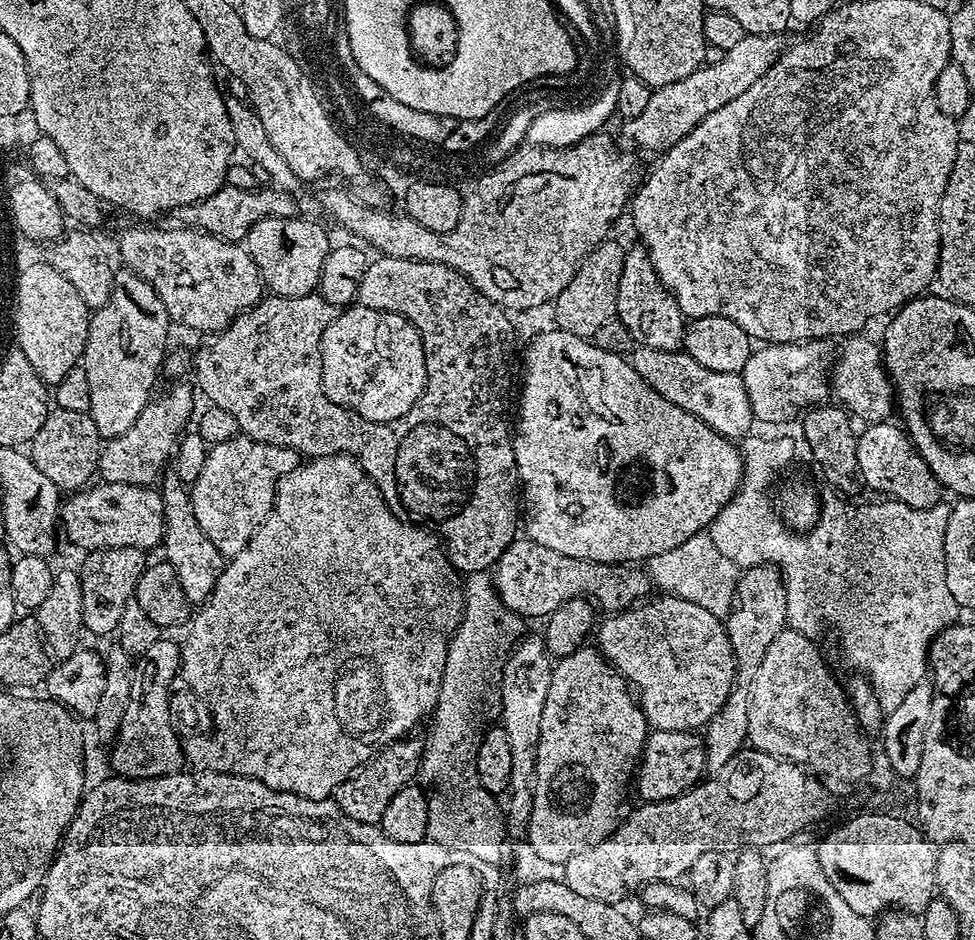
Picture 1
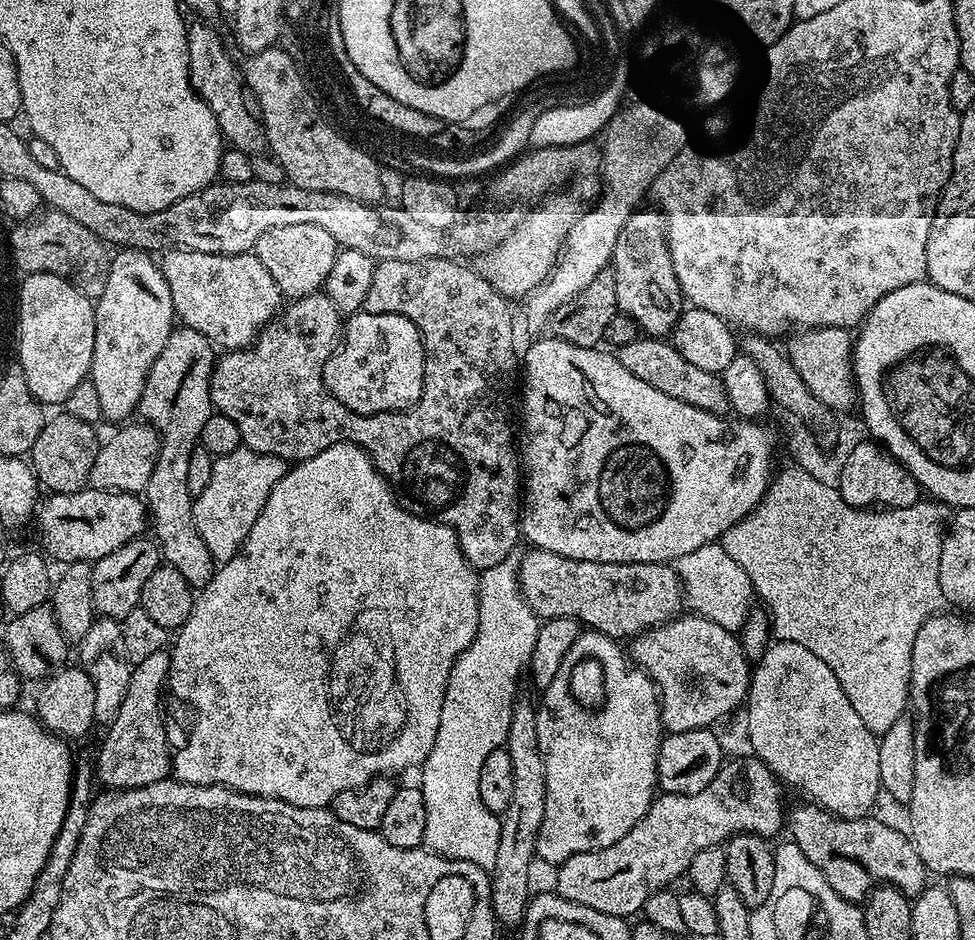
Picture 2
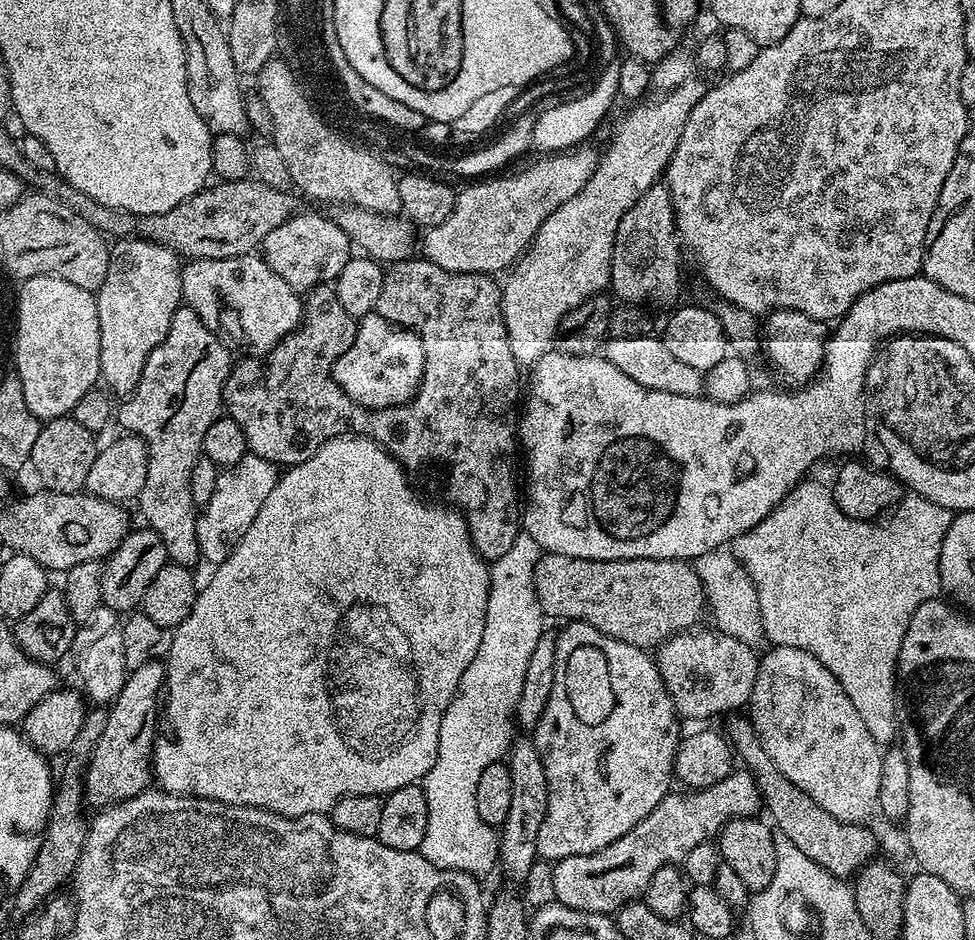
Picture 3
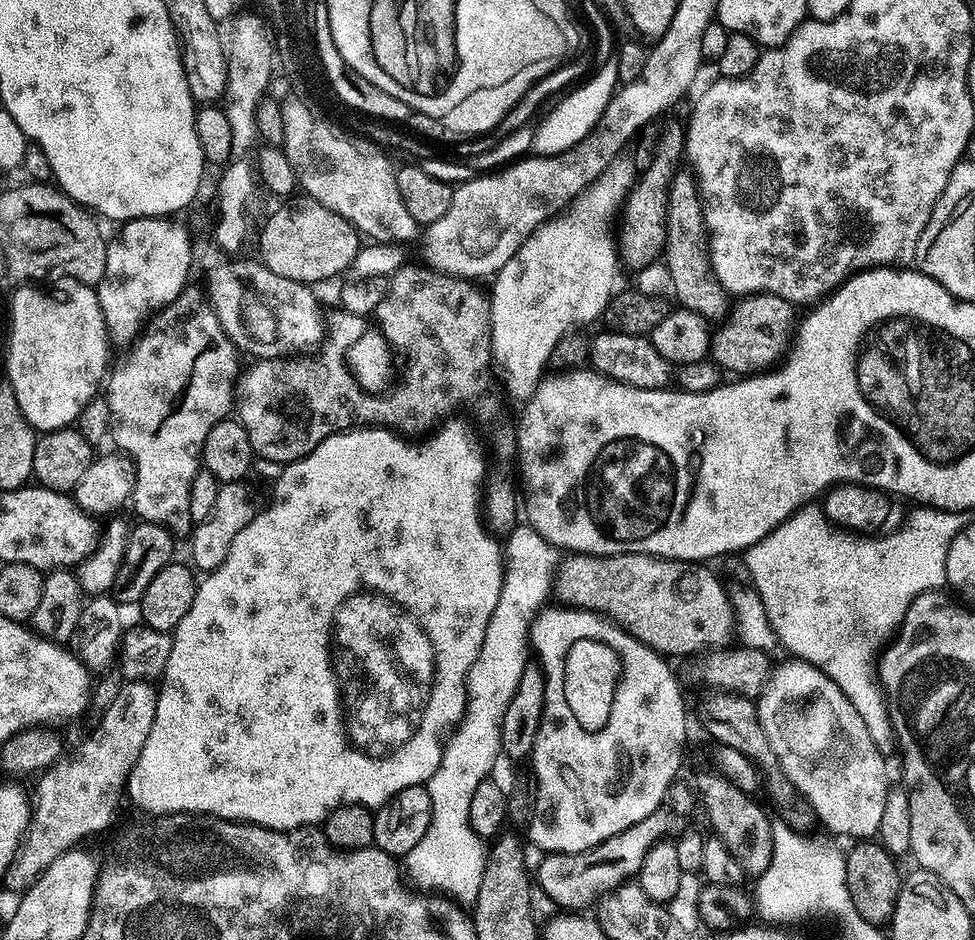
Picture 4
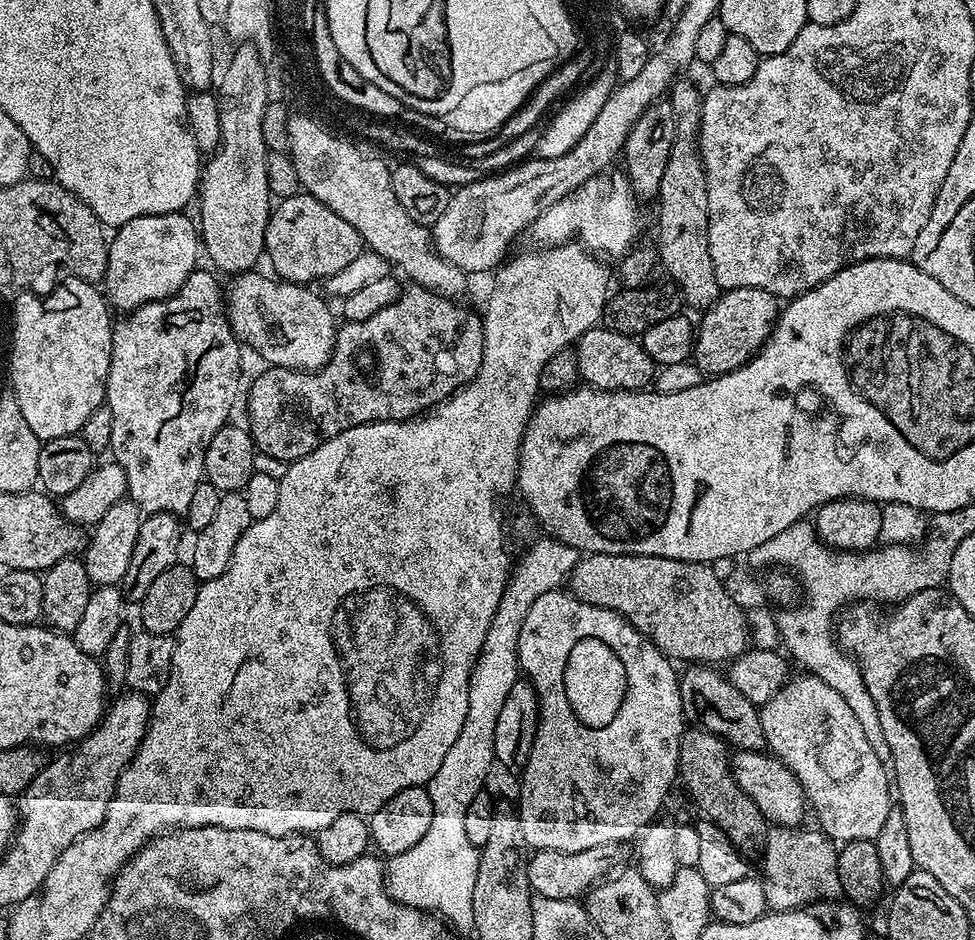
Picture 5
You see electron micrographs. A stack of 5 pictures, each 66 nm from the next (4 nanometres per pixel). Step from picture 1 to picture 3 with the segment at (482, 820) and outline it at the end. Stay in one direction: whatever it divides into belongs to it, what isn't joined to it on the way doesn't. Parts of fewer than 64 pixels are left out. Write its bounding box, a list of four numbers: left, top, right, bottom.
[418,530,546,878]

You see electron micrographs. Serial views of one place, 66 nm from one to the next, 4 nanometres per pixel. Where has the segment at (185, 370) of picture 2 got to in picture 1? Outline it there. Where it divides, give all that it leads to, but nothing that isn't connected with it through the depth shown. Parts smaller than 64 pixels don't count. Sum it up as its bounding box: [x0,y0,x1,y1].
[160,474,226,606]

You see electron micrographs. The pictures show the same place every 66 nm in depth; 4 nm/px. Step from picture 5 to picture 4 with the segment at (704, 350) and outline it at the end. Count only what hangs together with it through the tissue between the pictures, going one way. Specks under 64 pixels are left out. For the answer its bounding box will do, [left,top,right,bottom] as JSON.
[710,294,797,374]

